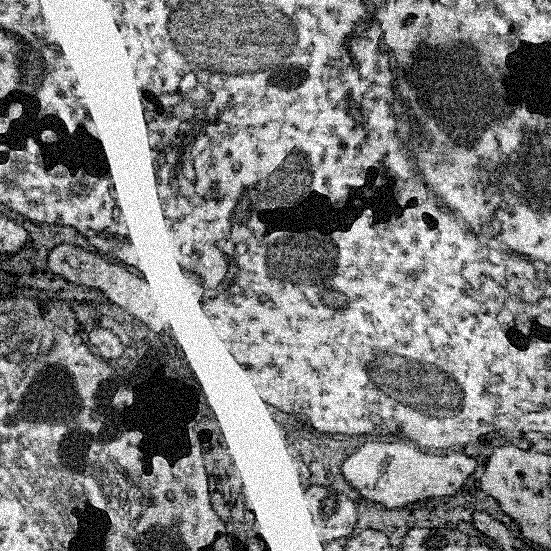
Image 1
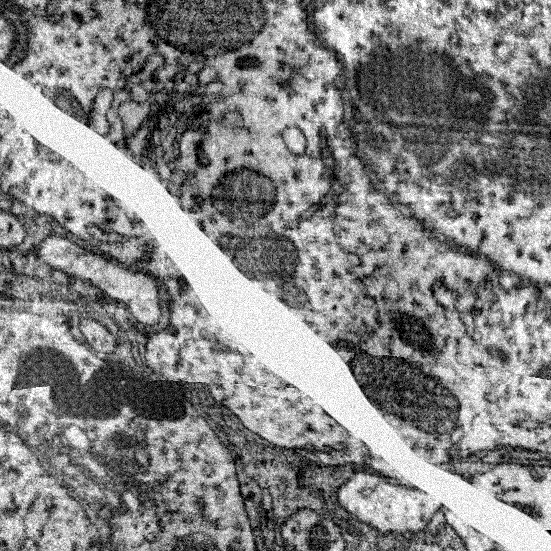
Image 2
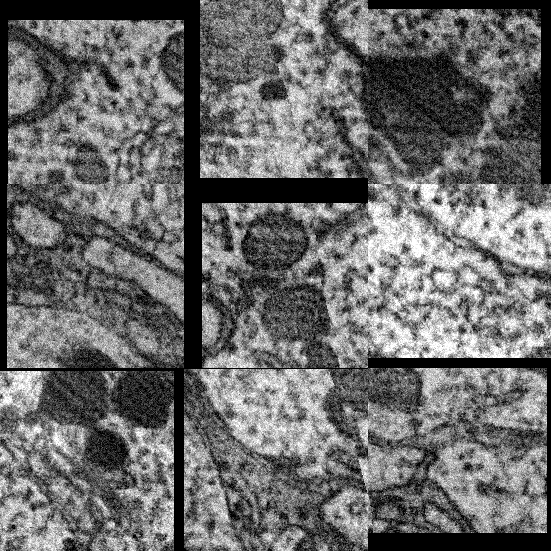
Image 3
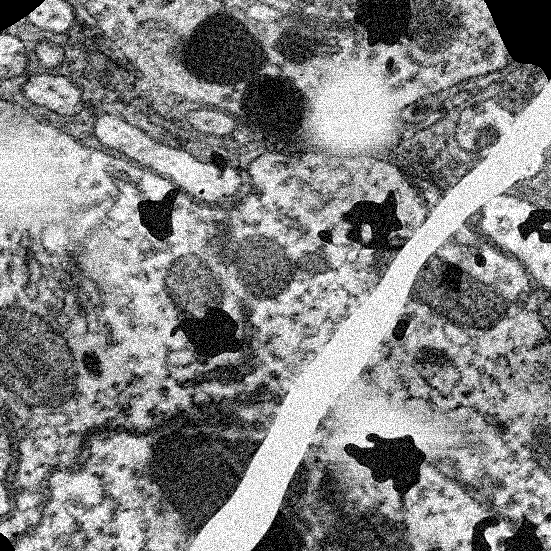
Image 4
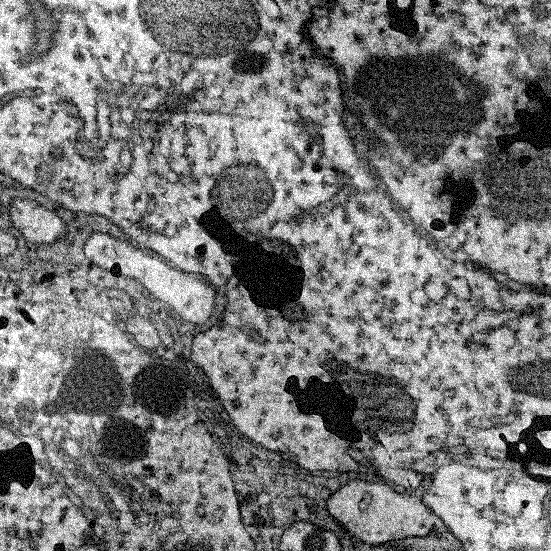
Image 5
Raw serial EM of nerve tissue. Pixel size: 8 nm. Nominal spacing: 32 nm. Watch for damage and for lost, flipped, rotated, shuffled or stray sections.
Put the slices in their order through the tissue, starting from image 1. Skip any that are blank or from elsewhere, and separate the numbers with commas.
1, 5, 3, 4, 2

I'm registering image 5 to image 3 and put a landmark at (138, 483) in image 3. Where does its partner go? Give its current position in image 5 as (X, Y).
(156, 475)

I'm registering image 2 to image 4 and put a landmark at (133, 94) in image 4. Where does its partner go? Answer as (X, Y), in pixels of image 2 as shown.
(36, 290)

